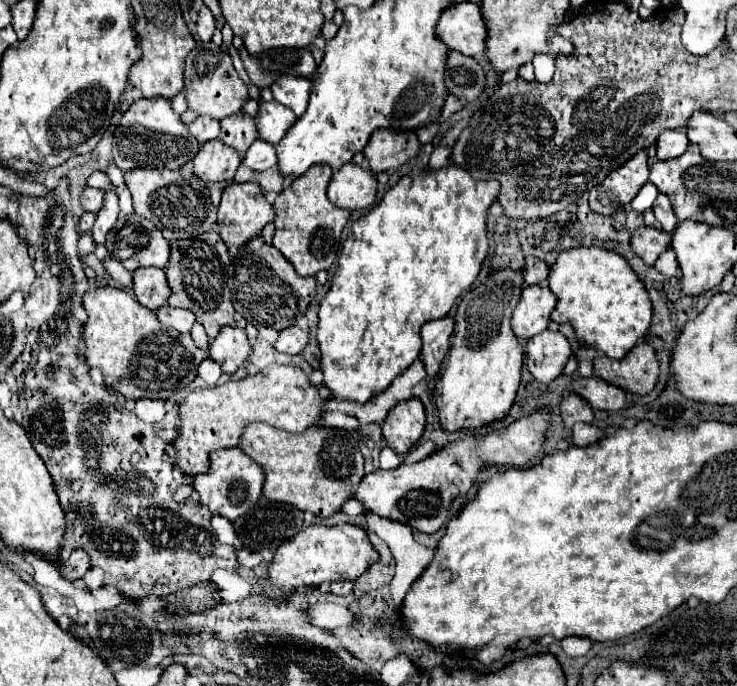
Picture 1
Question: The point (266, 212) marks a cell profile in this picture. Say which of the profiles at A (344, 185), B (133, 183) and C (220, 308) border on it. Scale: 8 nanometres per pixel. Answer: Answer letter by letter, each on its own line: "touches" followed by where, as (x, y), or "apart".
A: apart
B: touches (216, 219)
C: touches (222, 240)

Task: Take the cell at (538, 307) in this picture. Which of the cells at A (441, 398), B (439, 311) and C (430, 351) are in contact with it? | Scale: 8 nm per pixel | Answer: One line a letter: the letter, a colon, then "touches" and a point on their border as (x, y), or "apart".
A: touches (511, 317)
B: apart
C: apart

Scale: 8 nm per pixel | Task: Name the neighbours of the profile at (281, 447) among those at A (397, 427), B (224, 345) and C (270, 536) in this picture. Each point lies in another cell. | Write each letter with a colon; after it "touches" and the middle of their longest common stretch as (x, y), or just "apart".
A: apart
B: apart
C: touches (283, 503)

